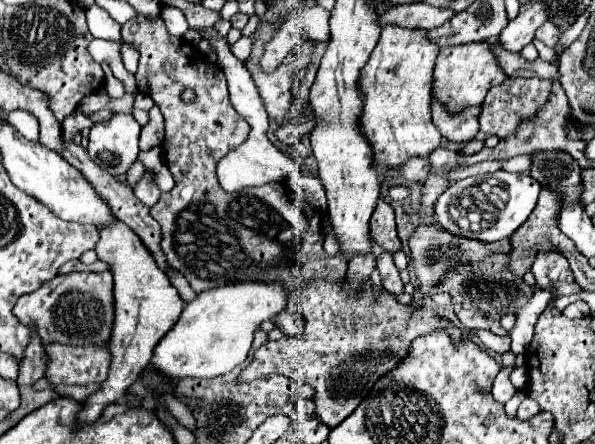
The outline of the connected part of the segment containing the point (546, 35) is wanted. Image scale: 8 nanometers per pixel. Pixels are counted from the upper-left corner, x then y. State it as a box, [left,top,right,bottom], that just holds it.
[536,20,560,48]

